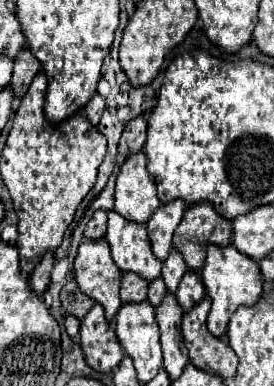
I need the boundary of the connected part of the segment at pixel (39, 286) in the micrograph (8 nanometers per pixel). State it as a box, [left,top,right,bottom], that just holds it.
[30,252,54,294]

